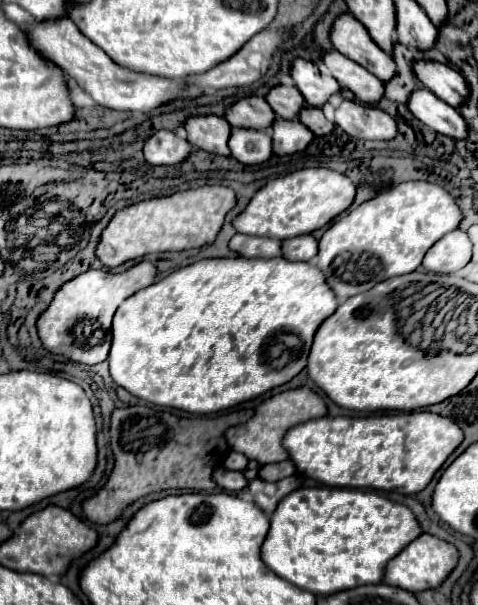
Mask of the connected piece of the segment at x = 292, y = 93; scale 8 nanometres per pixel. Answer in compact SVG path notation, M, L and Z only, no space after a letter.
M277 85L267 93L267 103L275 111L275 115L281 119L295 119L303 109L303 101L305 99L297 87Z

